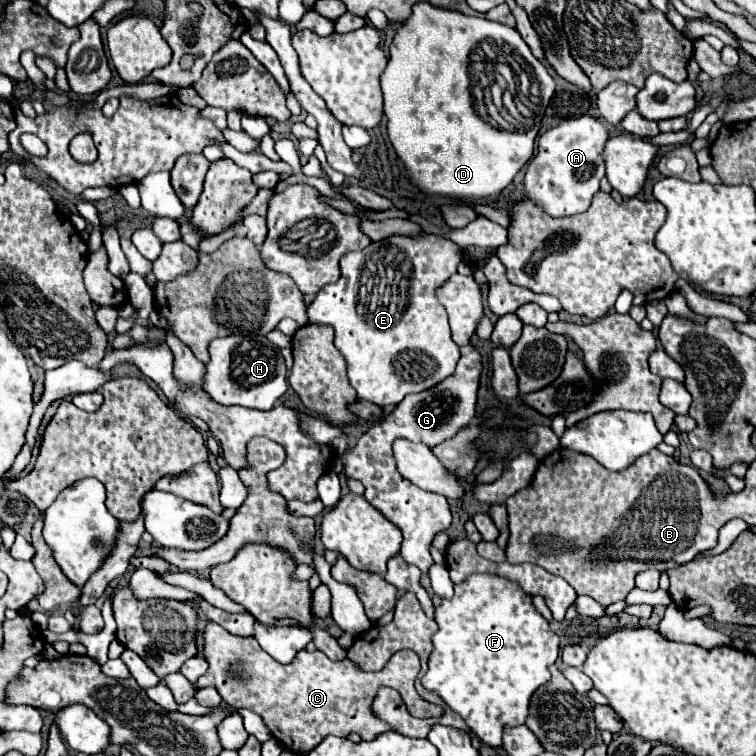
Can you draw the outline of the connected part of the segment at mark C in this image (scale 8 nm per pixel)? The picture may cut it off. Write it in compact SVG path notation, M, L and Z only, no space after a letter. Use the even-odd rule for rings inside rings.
M207 623L203 637L203 653L209 661L205 673L207 685L215 687L231 709L255 711L271 729L273 737L297 755L307 755L329 735L349 737L349 733L357 733L363 741L373 741L381 733L391 731L391 727L371 711L371 703L381 687L397 689L413 717L427 719L443 715L443 707L427 703L417 695L413 683L419 673L419 657L411 651L395 653L381 671L369 673L361 671L349 659L331 661L321 651L303 651L291 665L279 665L263 653L255 637L231 635L217 623Z

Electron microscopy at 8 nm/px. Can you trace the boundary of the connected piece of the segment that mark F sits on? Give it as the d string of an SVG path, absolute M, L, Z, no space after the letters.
M473 573L457 583L455 595L451 599L441 599L441 605L435 607L435 621L439 629L431 637L433 653L429 657L429 671L421 679L423 687L437 693L455 713L459 713L485 745L501 747L505 727L525 723L531 695L551 679L549 665L559 657L559 637L533 607L531 595L527 595L519 583L487 573Z

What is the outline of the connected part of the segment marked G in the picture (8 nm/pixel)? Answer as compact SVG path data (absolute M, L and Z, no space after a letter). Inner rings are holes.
M471 344L461 347L460 353L461 357L453 375L445 377L427 391L407 395L399 405L393 407L389 415L385 415L377 425L373 425L353 449L347 449L343 453L345 477L361 481L365 485L365 499L403 531L403 545L399 555L405 557L407 563L417 565L423 573L429 571L429 545L439 531L445 531L449 527L451 511L443 495L421 491L397 471L397 463L393 457L393 441L409 439L413 443L423 443L433 449L435 445L451 439L461 427L469 425L469 421L475 417L477 389L483 363L479 352Z

